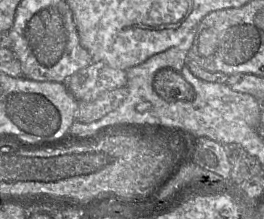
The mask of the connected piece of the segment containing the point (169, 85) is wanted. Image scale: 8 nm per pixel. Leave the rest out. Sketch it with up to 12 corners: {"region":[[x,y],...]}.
{"region":[[172,68],[155,74],[153,88],[167,102],[191,101],[191,84]]}

